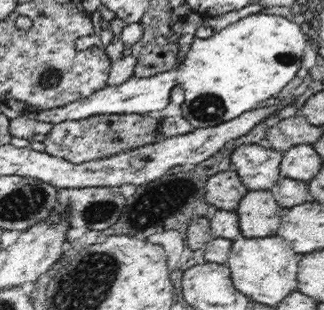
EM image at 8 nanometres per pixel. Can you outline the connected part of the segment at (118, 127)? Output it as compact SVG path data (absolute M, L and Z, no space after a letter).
M95 115L81 120L66 120L56 124L46 135L45 152L79 164L111 157L127 149L136 149L157 141L159 119L130 115Z

